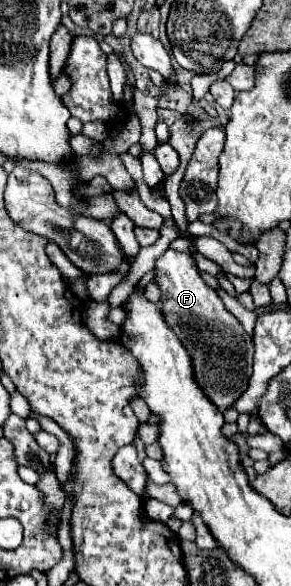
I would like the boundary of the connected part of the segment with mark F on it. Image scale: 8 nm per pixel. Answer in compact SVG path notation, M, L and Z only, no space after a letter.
M168 248L154 262L154 282L160 288L160 310L166 324L170 324L174 334L190 352L198 386L208 400L224 412L248 388L254 354L252 338L244 332L236 316L224 308L220 296L202 280L190 252L176 252Z

